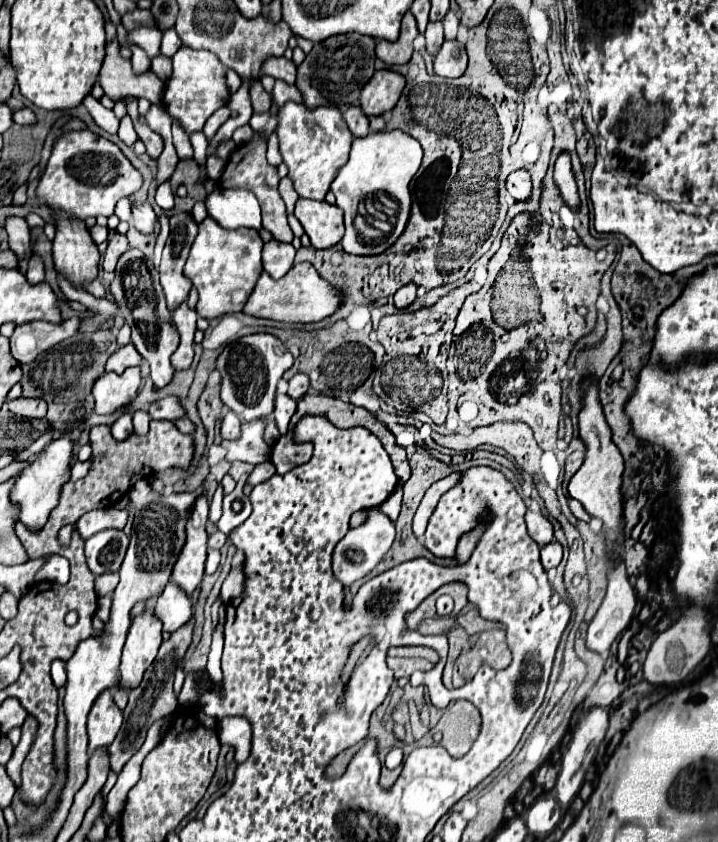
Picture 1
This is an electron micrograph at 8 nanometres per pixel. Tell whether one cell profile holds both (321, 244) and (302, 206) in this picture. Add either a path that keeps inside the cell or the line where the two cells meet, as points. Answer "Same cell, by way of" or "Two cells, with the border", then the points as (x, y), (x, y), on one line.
Same cell, by way of (311, 226)

